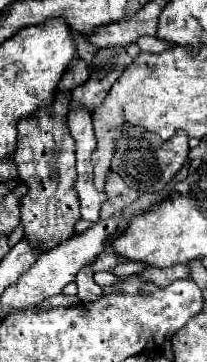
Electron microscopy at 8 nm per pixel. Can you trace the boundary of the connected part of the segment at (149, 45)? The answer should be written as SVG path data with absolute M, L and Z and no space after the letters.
M151 36L139 38L137 44L139 44L141 52L147 52L147 54L157 54L157 52L163 52L165 48L171 48L171 46L173 46L173 44L169 44L169 42L163 42L163 40L151 38Z

